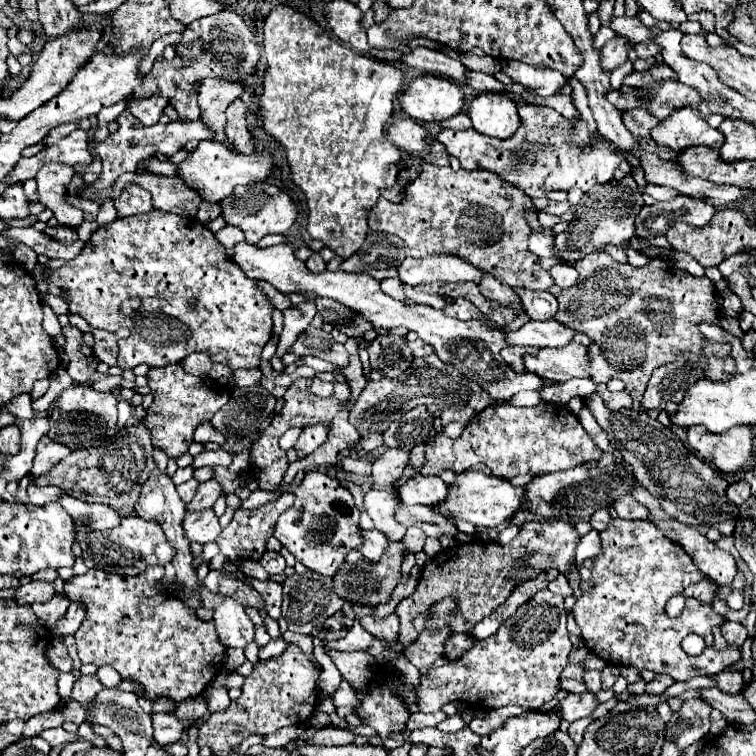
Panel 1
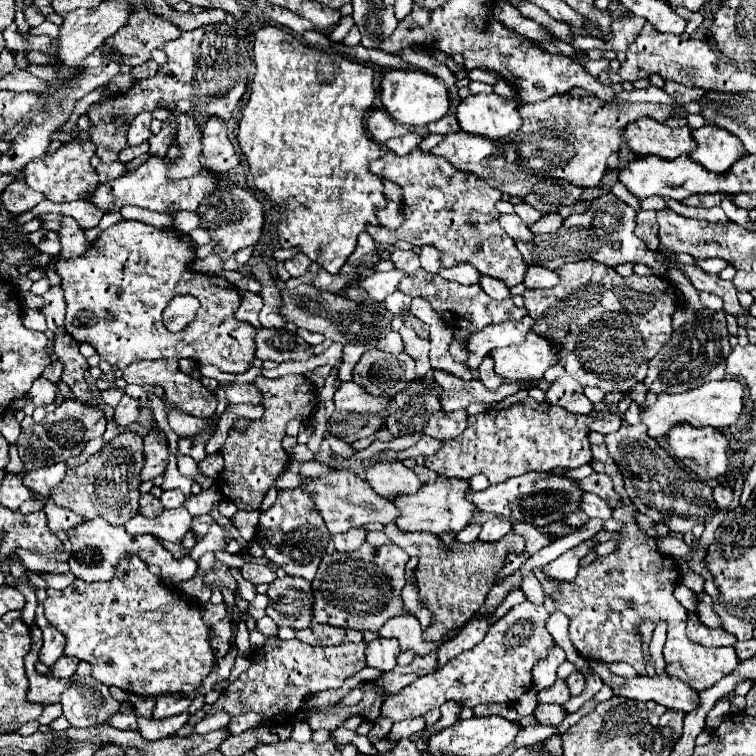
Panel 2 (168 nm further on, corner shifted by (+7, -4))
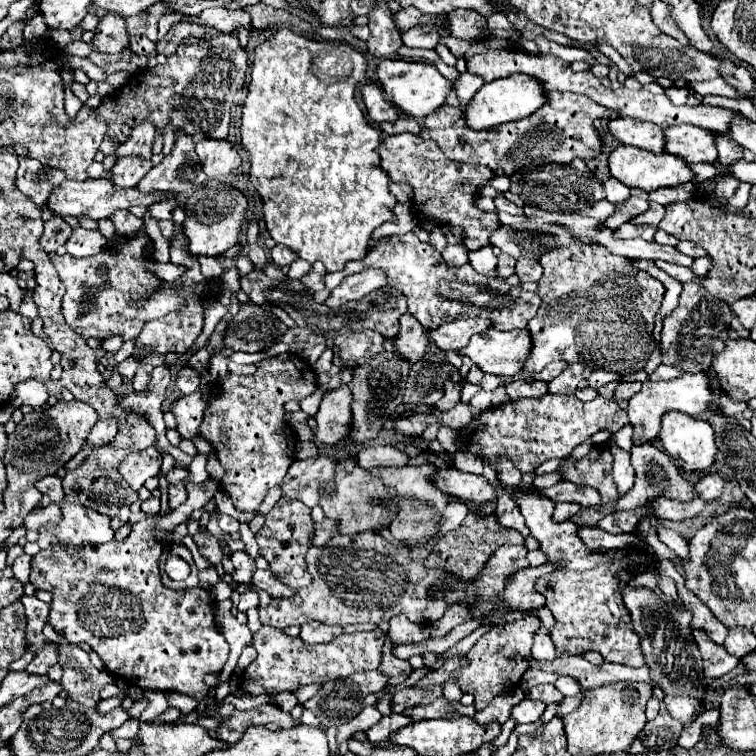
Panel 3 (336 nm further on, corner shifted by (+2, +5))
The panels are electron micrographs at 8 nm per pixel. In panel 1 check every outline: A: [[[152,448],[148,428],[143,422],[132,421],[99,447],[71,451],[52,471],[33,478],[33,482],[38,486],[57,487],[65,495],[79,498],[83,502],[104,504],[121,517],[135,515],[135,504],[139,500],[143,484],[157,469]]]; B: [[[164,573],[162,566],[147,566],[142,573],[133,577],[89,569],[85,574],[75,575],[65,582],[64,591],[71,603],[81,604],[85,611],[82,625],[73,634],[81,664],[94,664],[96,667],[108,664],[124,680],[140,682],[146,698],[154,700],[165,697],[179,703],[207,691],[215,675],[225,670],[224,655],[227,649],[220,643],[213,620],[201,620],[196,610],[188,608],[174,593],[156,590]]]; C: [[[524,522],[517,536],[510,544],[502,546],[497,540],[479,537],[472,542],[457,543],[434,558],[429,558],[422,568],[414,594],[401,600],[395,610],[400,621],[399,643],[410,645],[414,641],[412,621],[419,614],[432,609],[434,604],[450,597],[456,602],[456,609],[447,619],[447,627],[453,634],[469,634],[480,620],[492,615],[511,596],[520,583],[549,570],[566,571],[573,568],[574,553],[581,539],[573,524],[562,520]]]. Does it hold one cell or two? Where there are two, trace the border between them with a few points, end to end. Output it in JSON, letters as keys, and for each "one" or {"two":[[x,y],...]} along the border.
{"A":"one","B":"one","C":"one"}

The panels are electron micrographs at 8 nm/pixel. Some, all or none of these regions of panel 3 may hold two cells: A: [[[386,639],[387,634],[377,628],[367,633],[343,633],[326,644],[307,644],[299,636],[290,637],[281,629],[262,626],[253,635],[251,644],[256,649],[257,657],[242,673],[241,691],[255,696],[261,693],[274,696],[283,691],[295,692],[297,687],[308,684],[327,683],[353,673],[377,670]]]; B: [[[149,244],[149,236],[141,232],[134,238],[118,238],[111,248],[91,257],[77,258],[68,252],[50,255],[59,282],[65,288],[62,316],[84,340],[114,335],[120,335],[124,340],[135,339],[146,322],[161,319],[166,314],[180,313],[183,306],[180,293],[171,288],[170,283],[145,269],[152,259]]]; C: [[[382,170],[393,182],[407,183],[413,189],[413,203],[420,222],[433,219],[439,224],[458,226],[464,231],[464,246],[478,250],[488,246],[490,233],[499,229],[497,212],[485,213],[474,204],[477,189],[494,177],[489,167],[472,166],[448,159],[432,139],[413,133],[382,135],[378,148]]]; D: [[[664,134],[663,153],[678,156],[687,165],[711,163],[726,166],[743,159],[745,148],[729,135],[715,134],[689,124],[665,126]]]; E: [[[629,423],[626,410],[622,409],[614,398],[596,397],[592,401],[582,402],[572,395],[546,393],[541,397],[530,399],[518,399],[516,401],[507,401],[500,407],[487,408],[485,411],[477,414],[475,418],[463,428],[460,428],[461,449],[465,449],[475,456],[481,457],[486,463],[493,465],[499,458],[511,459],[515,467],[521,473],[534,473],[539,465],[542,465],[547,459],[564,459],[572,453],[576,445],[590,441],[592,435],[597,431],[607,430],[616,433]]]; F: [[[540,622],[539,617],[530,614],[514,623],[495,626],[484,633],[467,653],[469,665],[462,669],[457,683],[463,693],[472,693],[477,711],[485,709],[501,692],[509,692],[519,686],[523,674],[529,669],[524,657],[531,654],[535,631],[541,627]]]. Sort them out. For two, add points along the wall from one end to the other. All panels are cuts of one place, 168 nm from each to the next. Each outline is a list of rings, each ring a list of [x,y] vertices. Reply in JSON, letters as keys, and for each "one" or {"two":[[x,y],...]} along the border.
{"A":"one","B":"one","C":"one","D":{"two":[[715,134],[714,144],[717,156],[713,163]]},"E":"one","F":"one"}

